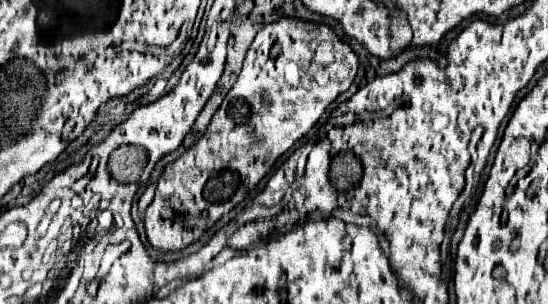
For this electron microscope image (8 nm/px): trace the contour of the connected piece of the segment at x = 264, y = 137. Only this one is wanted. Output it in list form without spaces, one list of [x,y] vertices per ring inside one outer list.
[[[280,18],[278,22],[266,24],[250,44],[242,72],[212,116],[206,134],[162,172],[156,186],[156,196],[144,212],[148,242],[160,252],[178,252],[200,240],[200,236],[216,220],[244,200],[246,192],[268,174],[278,156],[282,156],[318,122],[330,102],[350,88],[356,72],[358,56],[326,24],[304,22],[298,18]]]

